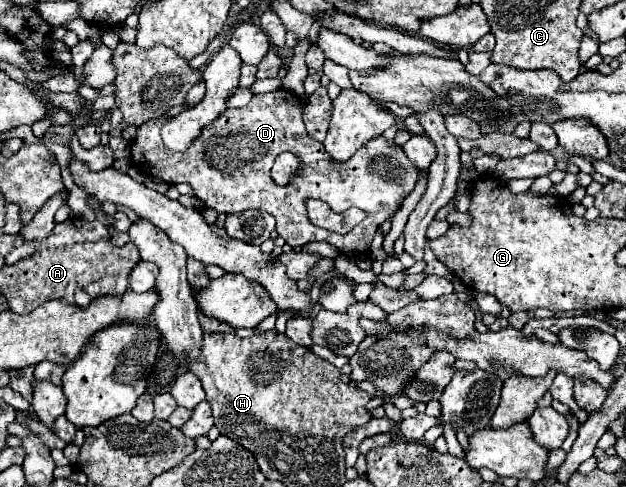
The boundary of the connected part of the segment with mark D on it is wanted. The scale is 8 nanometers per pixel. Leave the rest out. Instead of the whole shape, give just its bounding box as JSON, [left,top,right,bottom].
[131,89,419,257]

